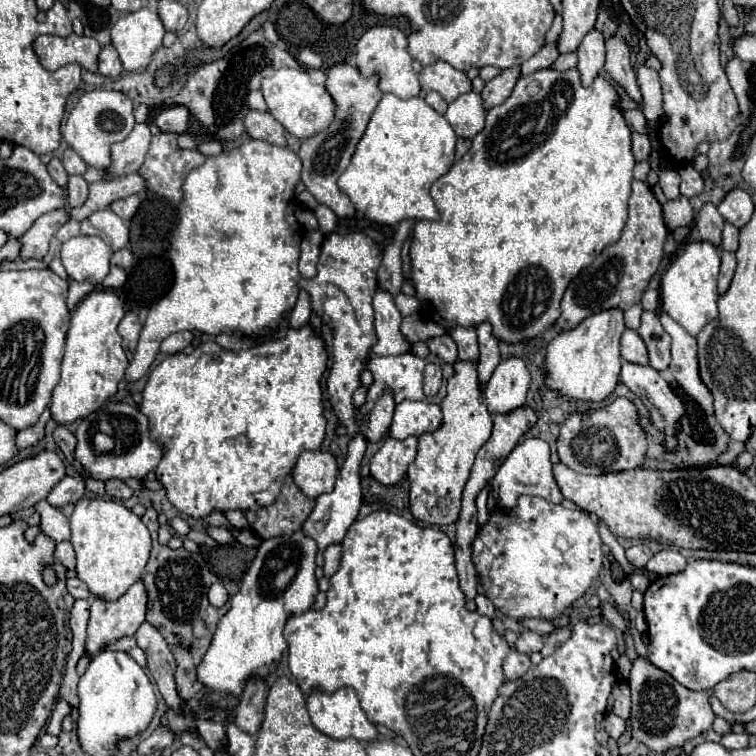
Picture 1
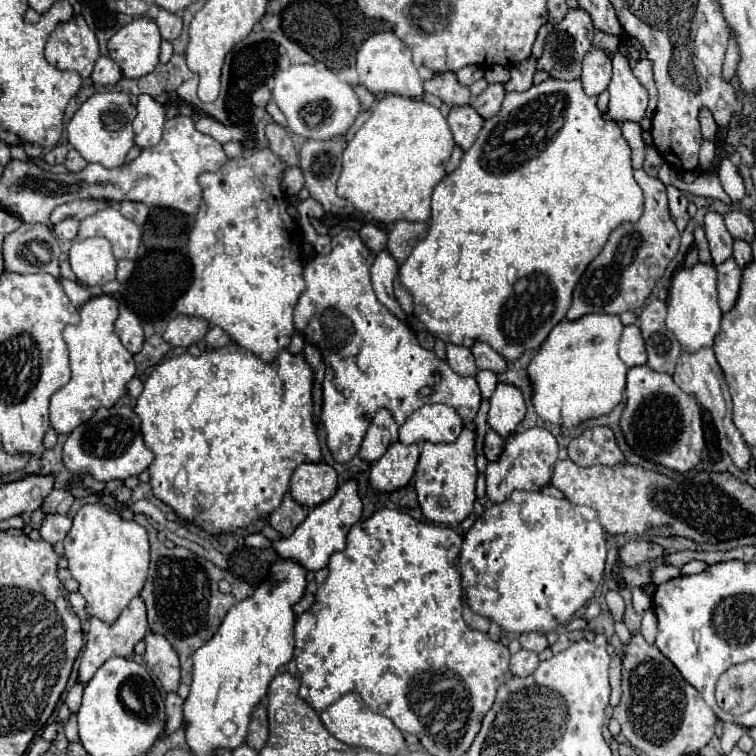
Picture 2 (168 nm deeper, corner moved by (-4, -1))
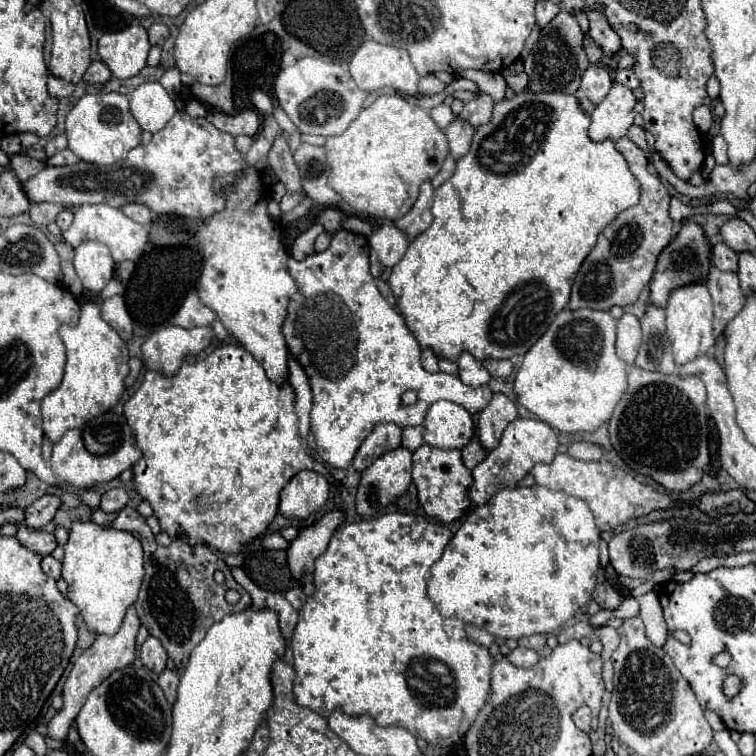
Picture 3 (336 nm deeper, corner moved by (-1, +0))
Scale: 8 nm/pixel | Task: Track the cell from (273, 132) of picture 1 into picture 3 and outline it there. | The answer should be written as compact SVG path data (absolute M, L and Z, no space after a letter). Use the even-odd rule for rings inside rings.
M276 136L276 140L272 142L270 154L268 154L268 164L274 168L274 172L278 174L280 182L286 186L288 192L302 190L298 166L296 166L296 162L292 158L290 146L288 146L284 136Z

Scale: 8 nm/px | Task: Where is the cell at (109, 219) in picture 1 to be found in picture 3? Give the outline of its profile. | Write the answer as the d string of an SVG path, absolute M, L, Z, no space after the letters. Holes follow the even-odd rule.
M84 204L78 206L74 212L74 222L72 226L62 234L64 240L68 244L72 244L74 248L78 248L82 242L86 240L94 240L94 242L102 242L112 250L112 258L114 262L124 262L124 260L138 260L140 254L146 248L148 242L148 232L142 224L134 222L132 218L124 216L122 210L112 208L108 204Z

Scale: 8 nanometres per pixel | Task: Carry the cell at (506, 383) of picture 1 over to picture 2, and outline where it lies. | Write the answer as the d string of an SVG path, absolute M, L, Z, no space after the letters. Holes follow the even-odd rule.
M499 383L489 403L491 403L491 409L489 409L487 423L501 437L507 437L509 433L513 433L525 417L523 395L513 385Z

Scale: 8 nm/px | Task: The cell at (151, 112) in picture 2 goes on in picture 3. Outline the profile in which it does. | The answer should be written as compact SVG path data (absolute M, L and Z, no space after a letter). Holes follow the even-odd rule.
M146 82L130 94L130 112L142 130L154 134L168 124L176 106L160 82Z

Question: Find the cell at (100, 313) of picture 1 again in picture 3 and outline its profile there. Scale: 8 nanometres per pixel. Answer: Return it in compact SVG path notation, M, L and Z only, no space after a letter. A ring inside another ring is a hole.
M86 302L76 326L62 324L60 338L66 346L66 370L60 386L42 400L44 436L58 442L66 430L86 424L90 418L110 410L118 404L124 392L124 378L128 376L128 348L118 332L100 316L98 302Z

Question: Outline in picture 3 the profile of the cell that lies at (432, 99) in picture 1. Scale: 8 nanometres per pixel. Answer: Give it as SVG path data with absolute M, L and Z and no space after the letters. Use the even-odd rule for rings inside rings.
M440 104L440 106L436 106L436 108L432 108L430 110L430 116L434 118L434 122L444 130L452 120L454 120L454 116L452 116L452 110L446 106L446 104Z

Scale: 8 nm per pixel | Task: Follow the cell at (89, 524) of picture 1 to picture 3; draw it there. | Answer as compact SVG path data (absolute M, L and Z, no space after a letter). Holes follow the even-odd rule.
M74 520L68 536L62 560L62 576L68 582L68 598L78 606L90 632L116 634L126 608L138 598L144 578L142 544L132 532L100 526L92 520Z

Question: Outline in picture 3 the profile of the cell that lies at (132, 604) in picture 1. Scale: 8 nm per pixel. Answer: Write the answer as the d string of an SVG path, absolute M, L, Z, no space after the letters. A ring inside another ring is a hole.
M130 606L126 610L126 616L124 616L124 622L120 626L120 630L114 634L114 636L106 636L106 634L98 634L94 644L76 660L66 684L64 684L64 706L62 710L50 720L48 724L48 734L52 738L64 738L68 734L68 726L72 724L72 720L78 716L78 710L84 706L86 702L86 696L90 694L90 690L94 686L98 686L98 682L106 680L114 670L118 668L126 668L134 662L134 652L136 652L136 634L138 634L138 628L140 628L140 620L138 620L138 614L136 614L136 608Z

